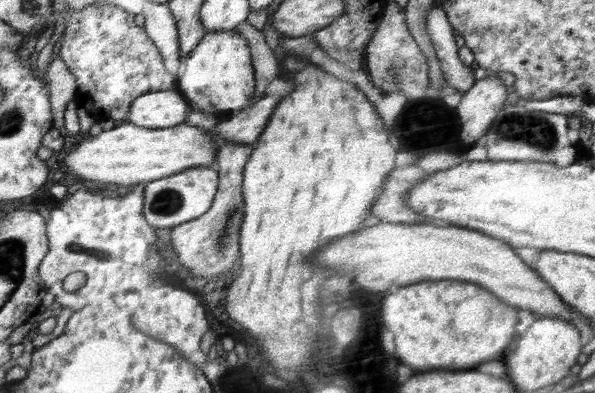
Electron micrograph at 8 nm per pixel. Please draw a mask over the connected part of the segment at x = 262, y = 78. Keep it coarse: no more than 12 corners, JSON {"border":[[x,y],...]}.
{"border":[[247,20],[235,27],[249,41],[256,91],[251,105],[265,97],[280,77],[274,51],[263,31]]}

